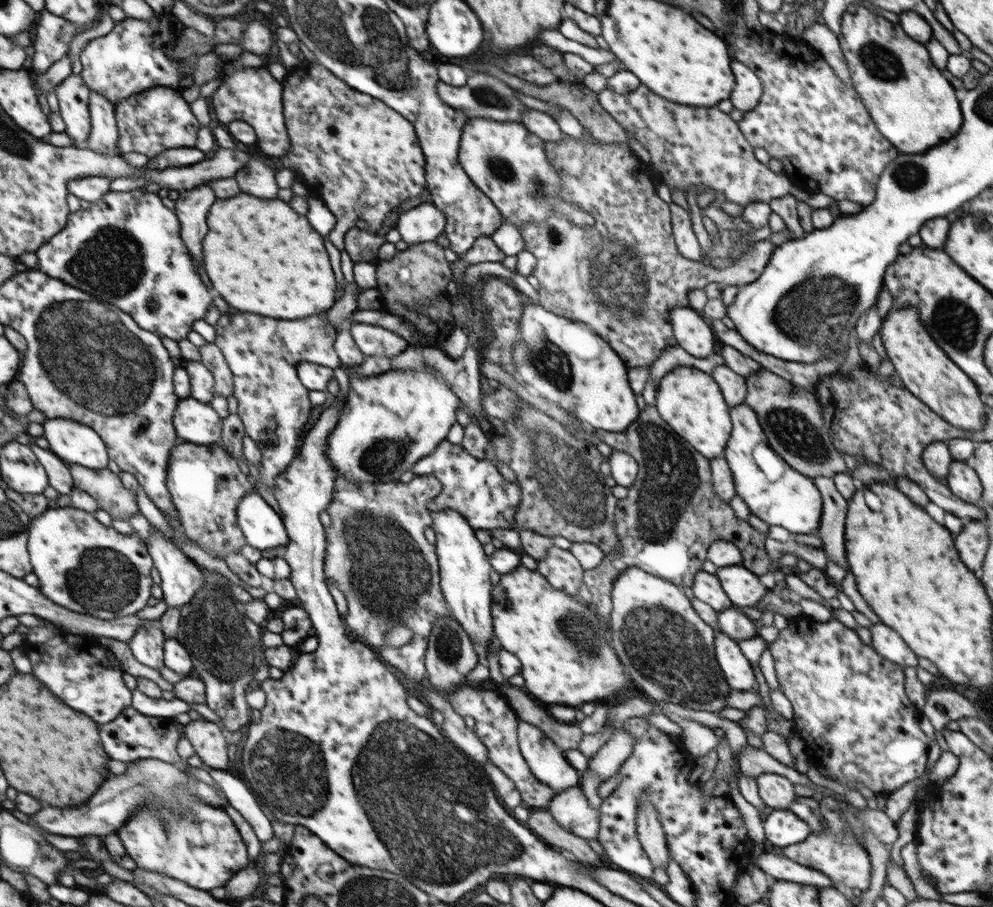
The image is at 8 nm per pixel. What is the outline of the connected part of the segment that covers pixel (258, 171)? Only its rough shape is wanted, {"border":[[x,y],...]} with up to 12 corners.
{"border":[[253,158],[236,174],[242,192],[276,198],[274,170]]}

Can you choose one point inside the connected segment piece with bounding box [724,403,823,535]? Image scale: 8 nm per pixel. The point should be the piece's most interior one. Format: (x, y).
(777, 494)

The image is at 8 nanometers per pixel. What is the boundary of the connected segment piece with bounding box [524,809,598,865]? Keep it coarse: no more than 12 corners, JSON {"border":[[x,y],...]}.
{"border":[[547,810],[524,824],[552,848],[598,864],[588,841],[561,828]]}

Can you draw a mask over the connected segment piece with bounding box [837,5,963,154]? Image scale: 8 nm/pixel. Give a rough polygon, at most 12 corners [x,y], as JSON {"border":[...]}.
{"border":[[857,5],[837,36],[850,84],[900,153],[961,130],[925,45]]}

